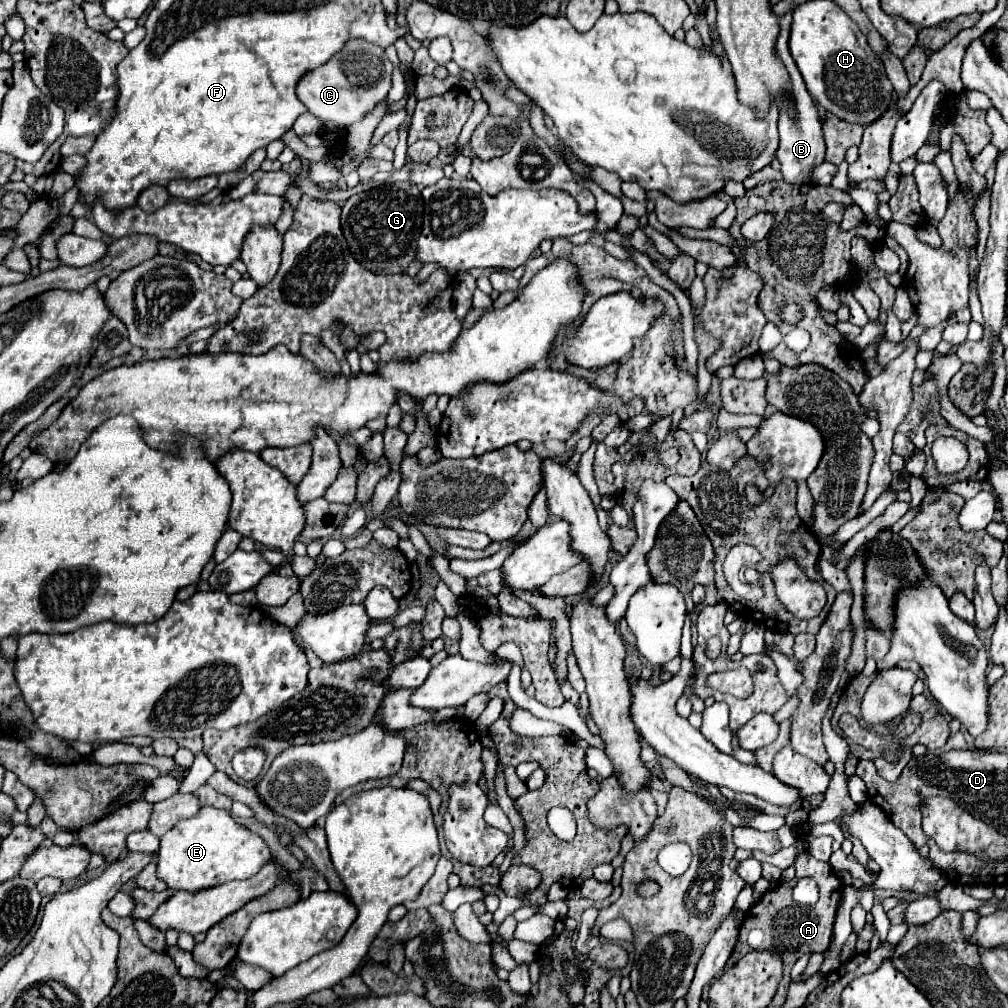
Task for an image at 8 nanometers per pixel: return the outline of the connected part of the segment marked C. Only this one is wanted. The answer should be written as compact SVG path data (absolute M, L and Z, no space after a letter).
M351 38L341 52L337 52L323 66L309 70L297 82L297 96L321 122L351 126L387 96L391 88L391 72L393 64L381 46L369 44L361 38Z

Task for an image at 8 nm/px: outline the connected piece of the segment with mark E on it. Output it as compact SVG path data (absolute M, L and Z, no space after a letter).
M201 808L195 816L179 820L161 838L157 858L157 878L171 890L197 892L207 890L231 880L245 880L255 876L261 866L267 864L271 852L269 846L257 834L235 824L235 820L217 808Z

